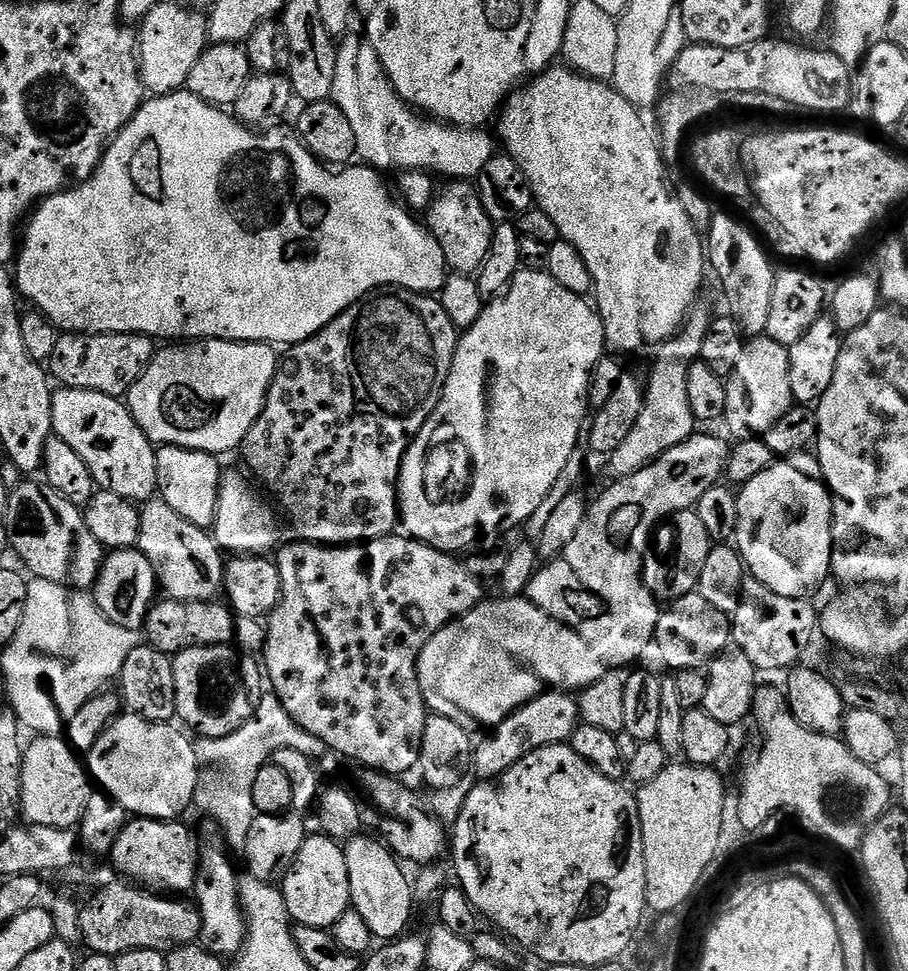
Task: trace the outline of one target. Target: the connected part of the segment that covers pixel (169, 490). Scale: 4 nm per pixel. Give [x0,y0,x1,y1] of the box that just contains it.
[156,444,222,530]

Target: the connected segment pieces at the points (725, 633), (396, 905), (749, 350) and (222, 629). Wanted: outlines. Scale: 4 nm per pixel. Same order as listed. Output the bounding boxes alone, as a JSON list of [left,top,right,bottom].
[[654,591,732,670],[343,834,414,942],[723,338,794,441],[144,598,265,654]]

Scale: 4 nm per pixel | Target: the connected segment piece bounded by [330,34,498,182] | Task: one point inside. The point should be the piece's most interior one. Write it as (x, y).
(389, 133)

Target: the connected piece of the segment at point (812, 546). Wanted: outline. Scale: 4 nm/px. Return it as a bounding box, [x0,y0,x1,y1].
[734,451,832,600]

